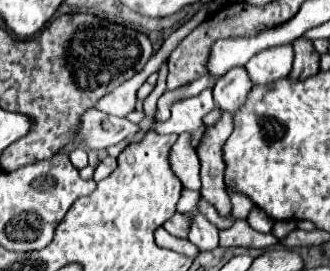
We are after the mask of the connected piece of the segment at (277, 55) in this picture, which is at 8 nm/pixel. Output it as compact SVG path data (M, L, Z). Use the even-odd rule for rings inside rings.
M292 44L266 48L254 54L246 64L252 84L272 84L288 76L292 70L292 56L294 56Z

